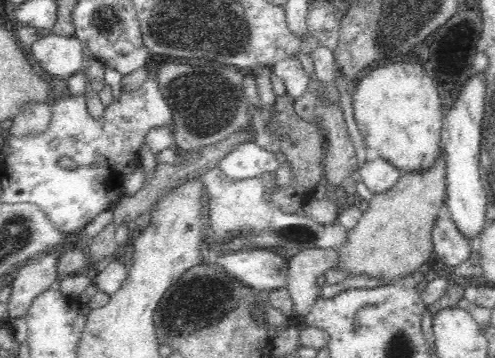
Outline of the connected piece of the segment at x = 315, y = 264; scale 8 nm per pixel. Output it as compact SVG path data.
M301 248L300 252L288 258L287 289L293 300L293 316L304 320L311 311L319 289L316 279L337 263L338 254L334 248Z

